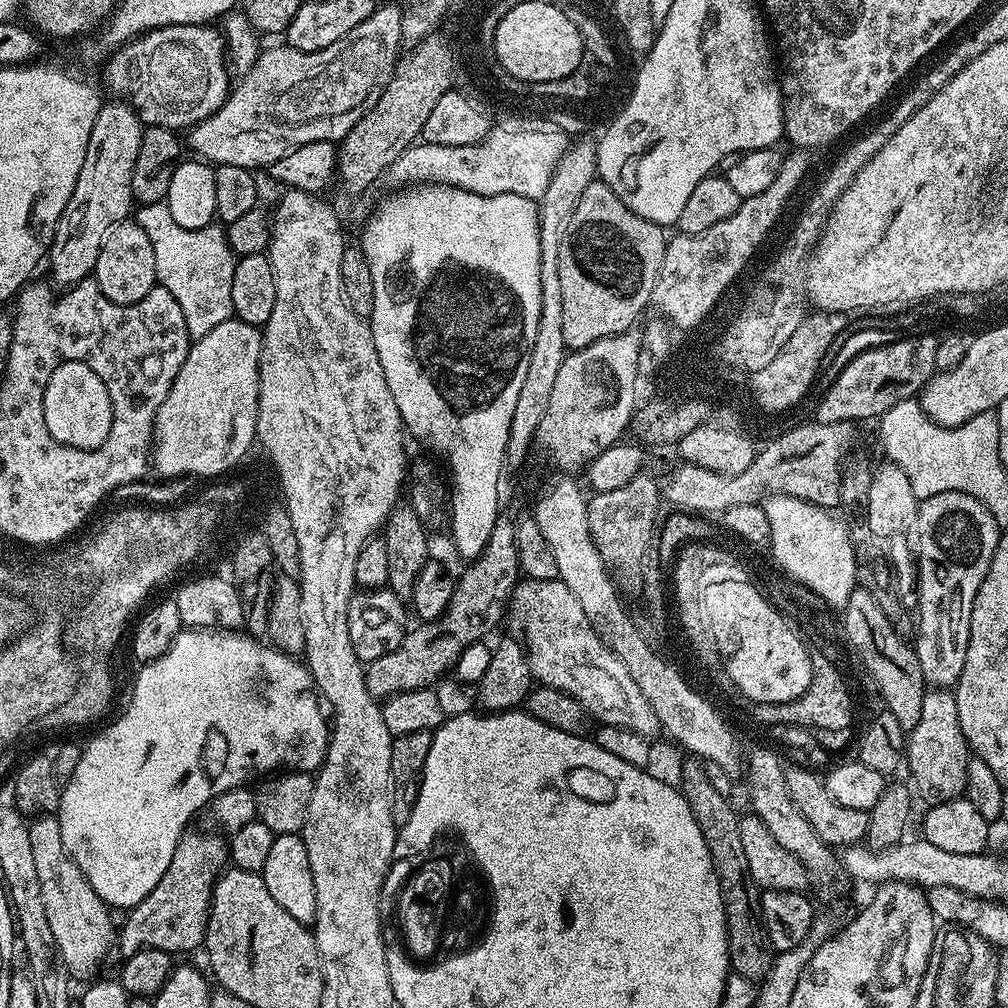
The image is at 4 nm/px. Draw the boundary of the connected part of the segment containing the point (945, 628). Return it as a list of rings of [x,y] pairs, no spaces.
[[[947,492],[919,501],[914,551],[920,620],[918,616],[914,647],[925,685],[955,689],[962,666],[966,666],[964,647],[970,638],[970,610],[978,594],[978,586],[982,586],[982,578],[986,578],[986,570],[994,558],[1001,531],[990,510],[986,510],[982,502],[970,498],[970,494]]]

